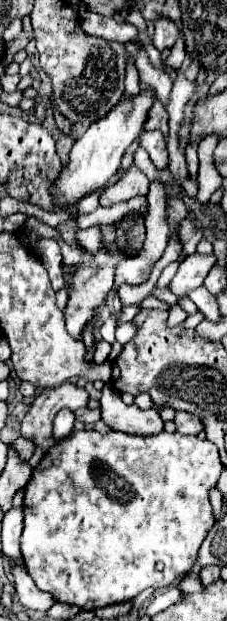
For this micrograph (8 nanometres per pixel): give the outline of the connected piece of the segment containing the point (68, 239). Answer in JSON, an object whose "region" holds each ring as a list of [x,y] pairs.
{"region":[[[69,219],[69,221],[63,223],[63,225],[59,225],[59,229],[61,229],[61,237],[63,237],[65,243],[69,243],[71,247],[81,247],[81,245],[75,241],[75,231],[77,231],[77,227],[75,227],[75,221],[73,221],[73,219]]]}

